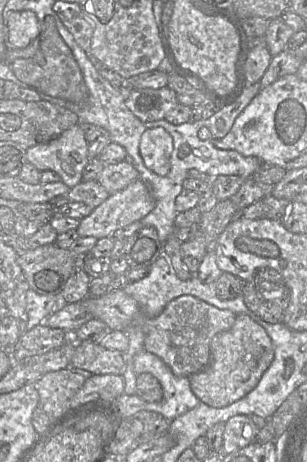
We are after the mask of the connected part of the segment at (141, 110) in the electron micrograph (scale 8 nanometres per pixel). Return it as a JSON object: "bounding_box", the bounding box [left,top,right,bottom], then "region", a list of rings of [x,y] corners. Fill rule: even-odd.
{"bounding_box":[126,86,178,122],"region":[[[168,86],[160,89],[131,89],[127,91],[126,106],[142,122],[153,122],[165,119],[168,112],[178,104],[176,93]]]}

